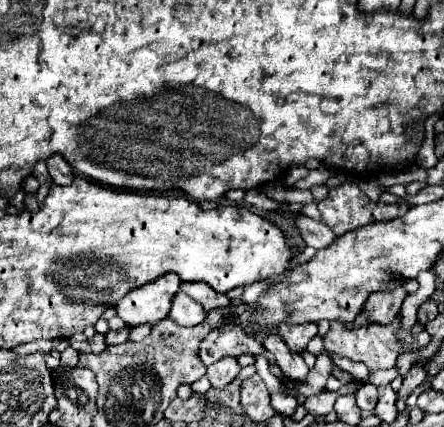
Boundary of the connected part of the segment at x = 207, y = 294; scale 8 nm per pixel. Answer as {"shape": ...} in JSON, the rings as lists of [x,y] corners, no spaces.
{"shape":[[[183,282],[183,284],[181,284],[181,290],[183,290],[187,296],[195,298],[197,302],[201,302],[205,312],[209,312],[209,310],[213,310],[213,308],[225,308],[225,306],[231,304],[231,300],[225,304],[227,294],[215,292],[215,290],[209,288],[209,284],[205,284],[205,282]]]}

